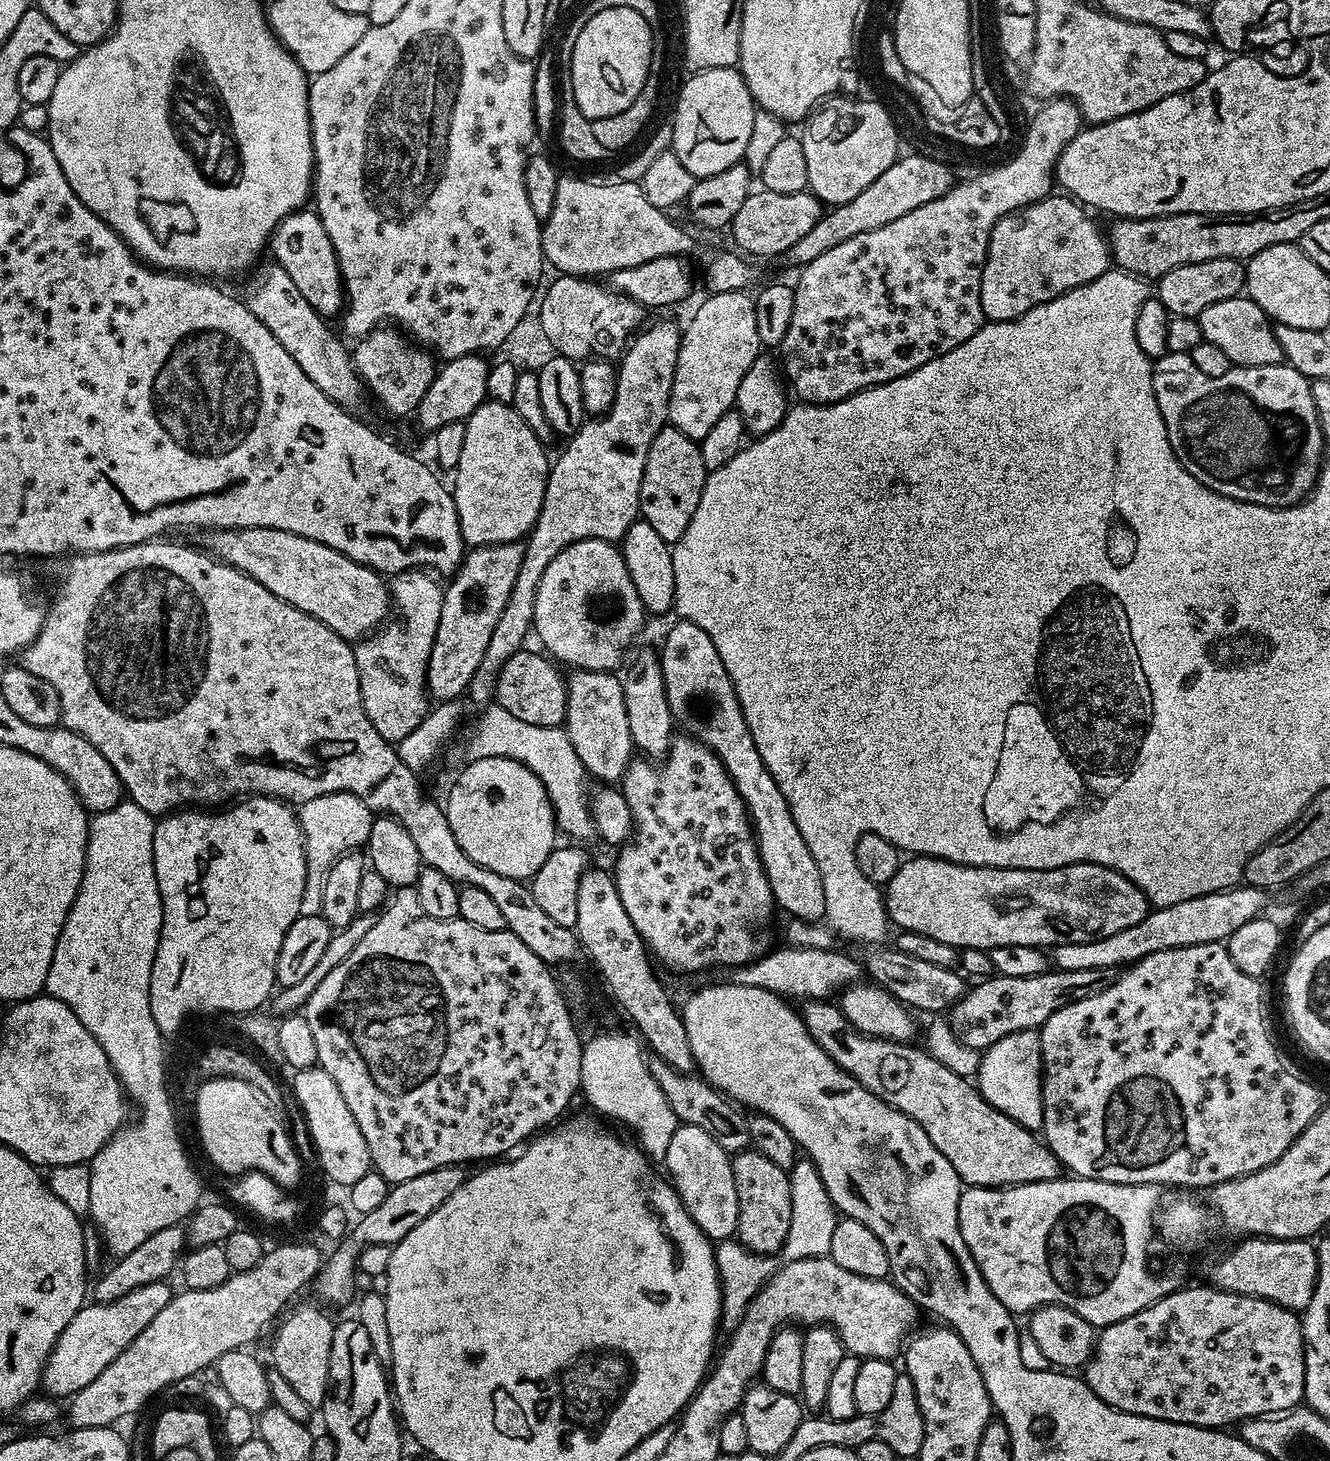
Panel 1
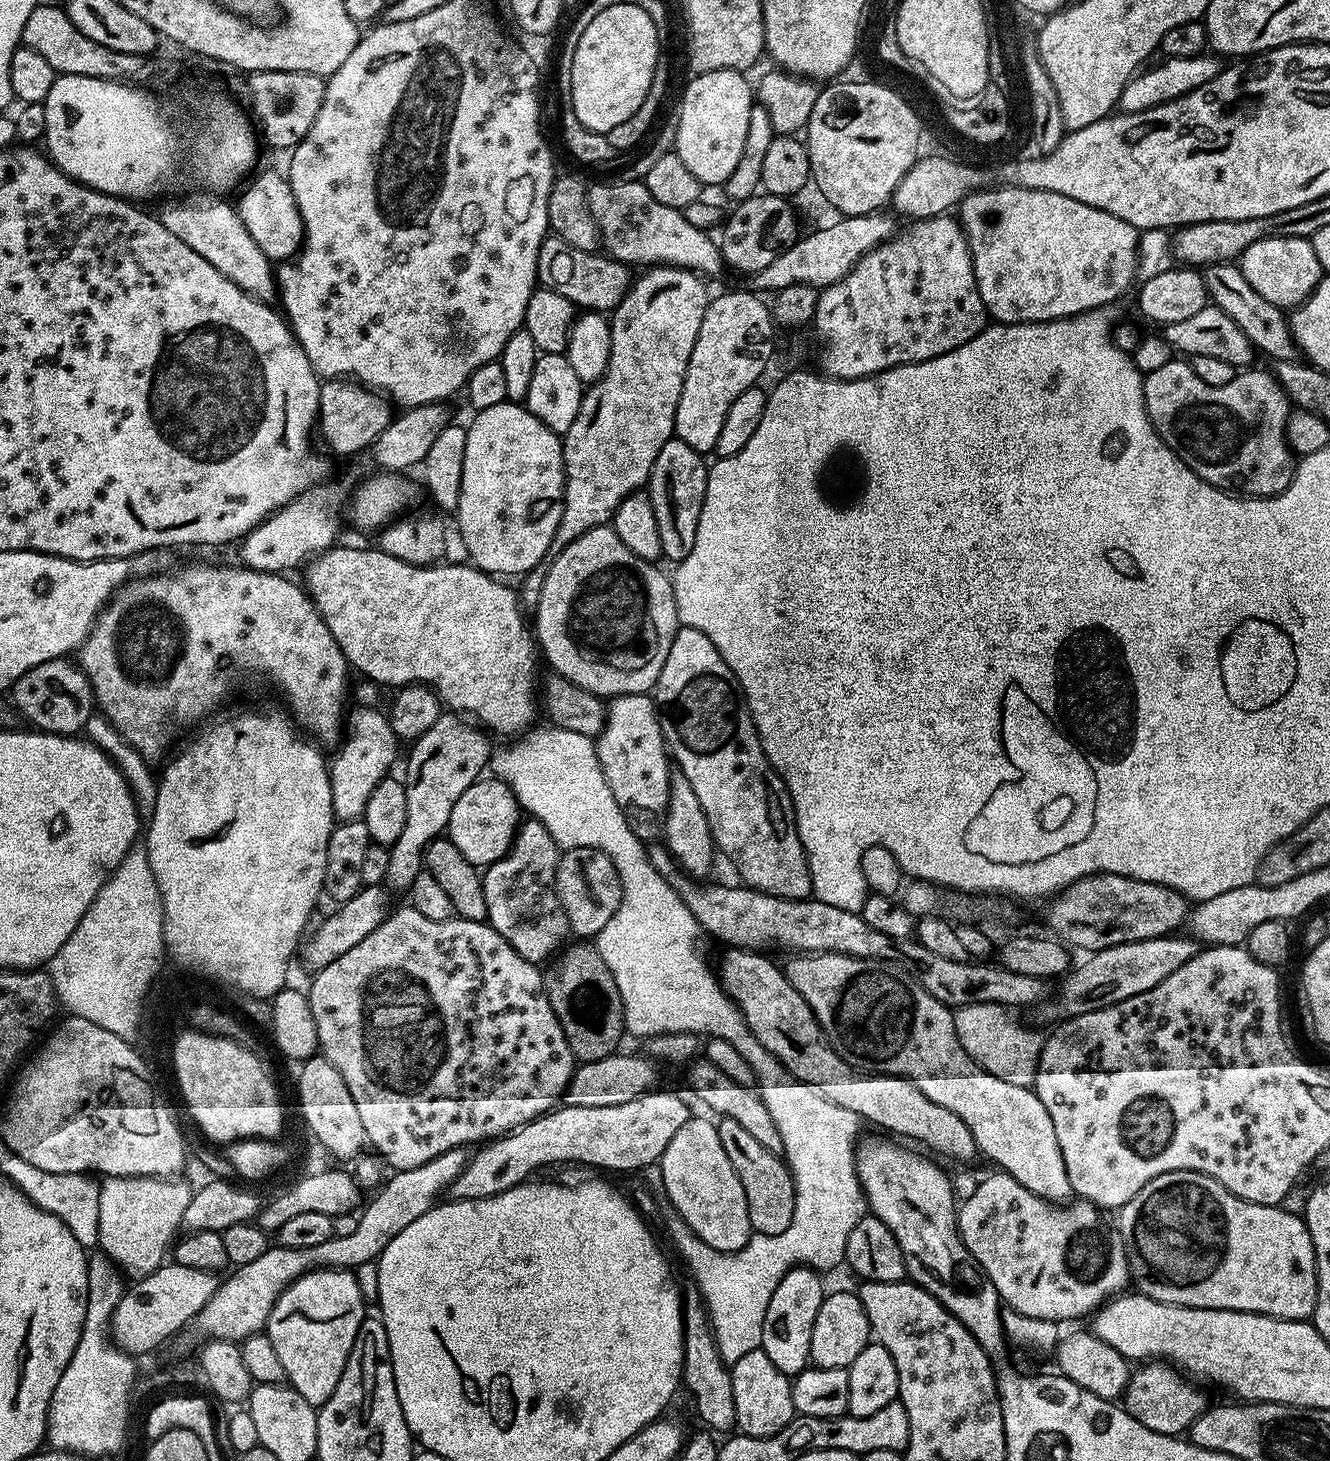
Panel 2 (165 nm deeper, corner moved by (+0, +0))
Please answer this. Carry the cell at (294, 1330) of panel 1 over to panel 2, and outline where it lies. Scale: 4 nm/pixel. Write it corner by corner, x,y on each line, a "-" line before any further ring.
318,1267
303,1272
273,1302
266,1334
282,1361
287,1383
313,1406
325,1404
338,1382
352,1349
358,1326
366,1319
366,1299
354,1271

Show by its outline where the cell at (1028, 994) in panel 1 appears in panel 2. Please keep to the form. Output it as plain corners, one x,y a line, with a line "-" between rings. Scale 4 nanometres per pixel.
1169,934
1138,942
1122,942
1118,946
1091,953
1081,968
1073,967
1059,981
1060,997
1053,1004
1043,1005
1045,1018
1059,1021
1061,1018
1081,1016
1111,1004
1121,1004
1126,998
1134,998
1134,994
1142,994
1158,986
1158,982
1170,978
1178,966
1190,962
1190,958
1197,954
1197,941
1187,935
1180,935

